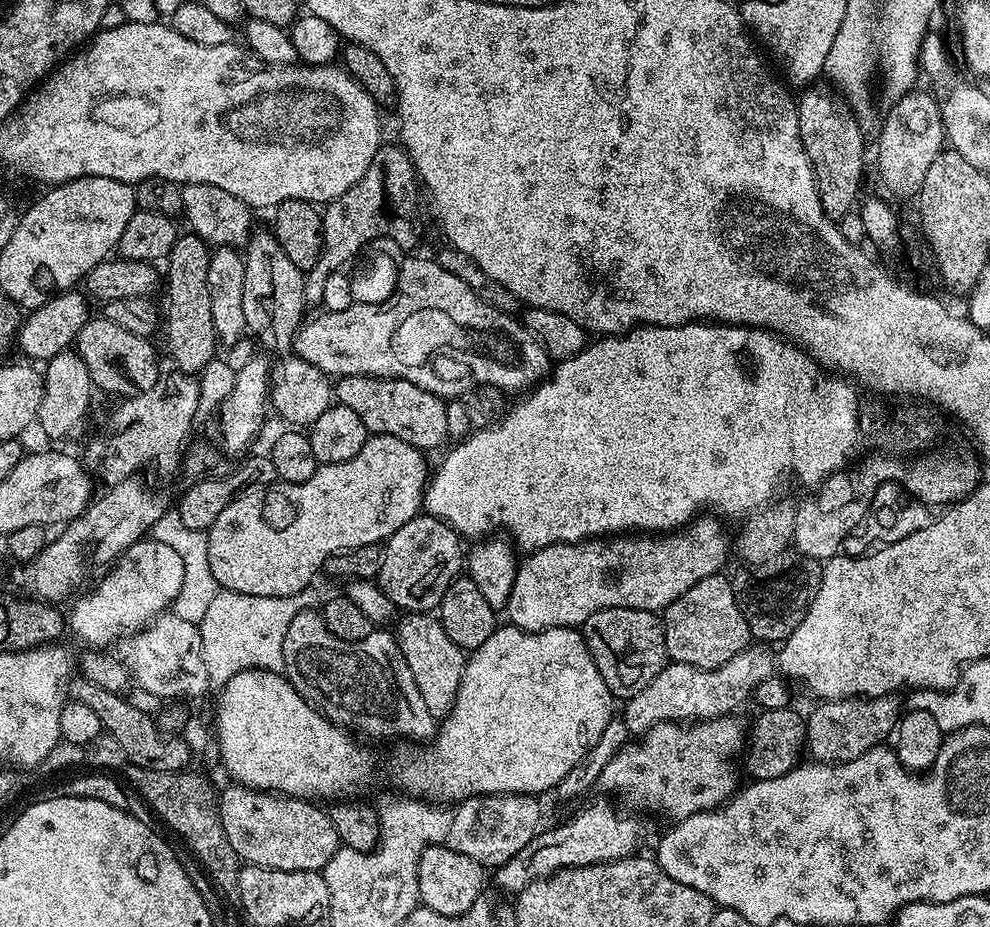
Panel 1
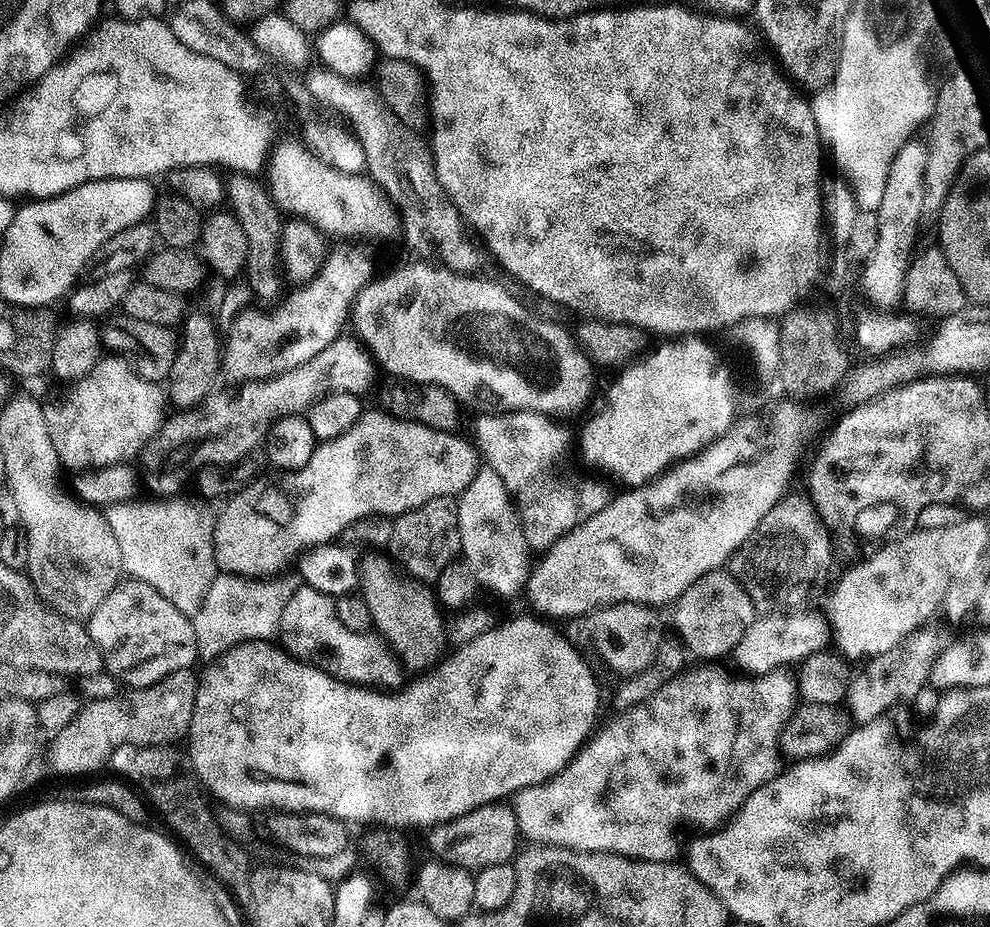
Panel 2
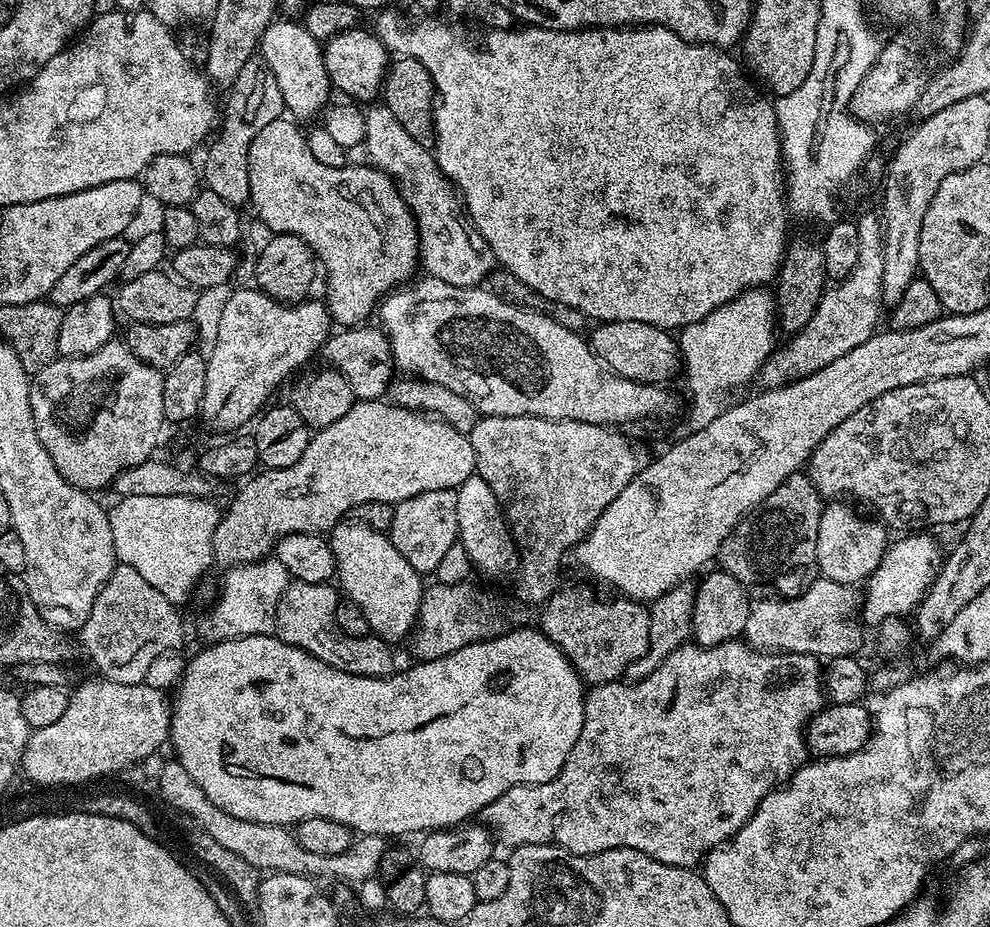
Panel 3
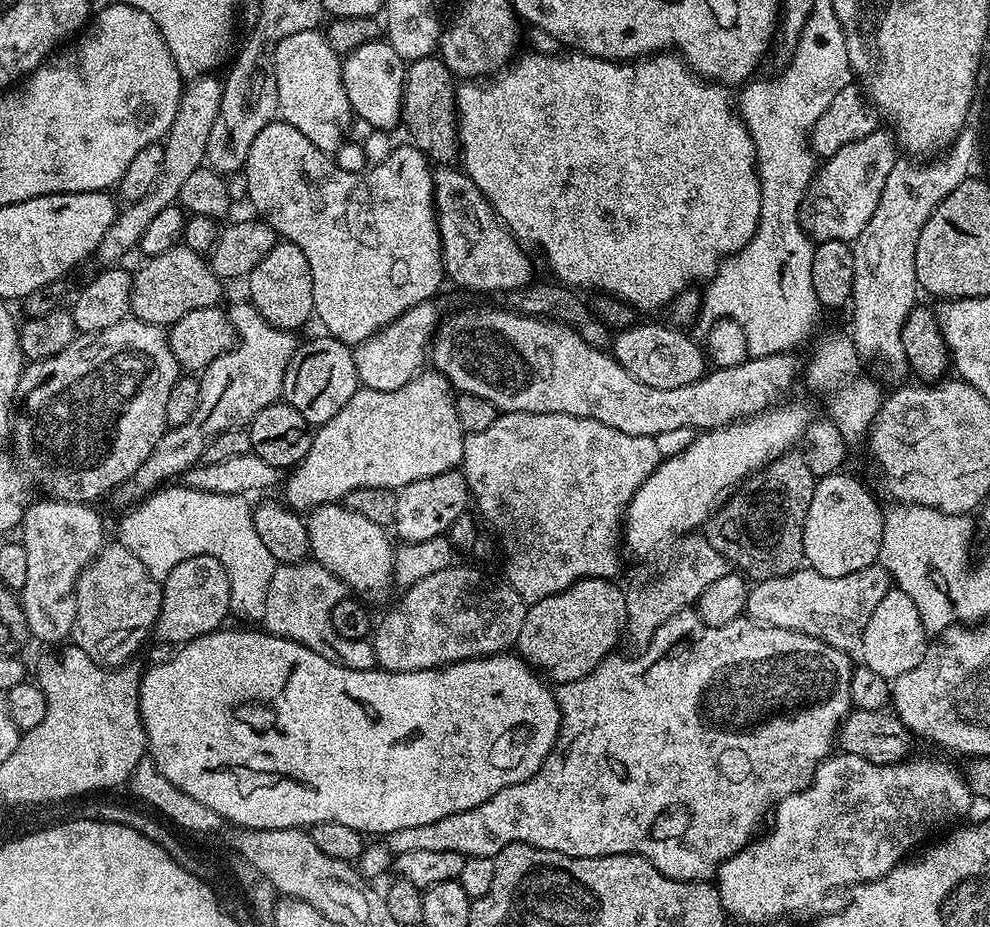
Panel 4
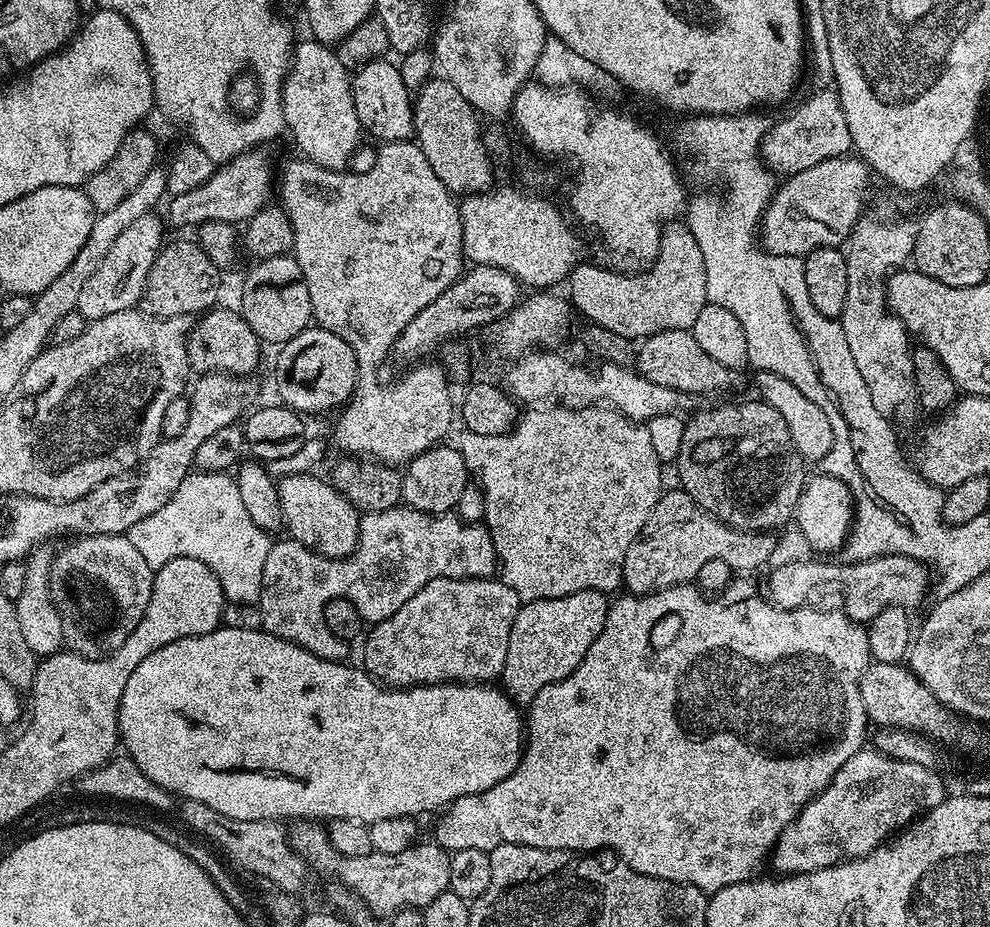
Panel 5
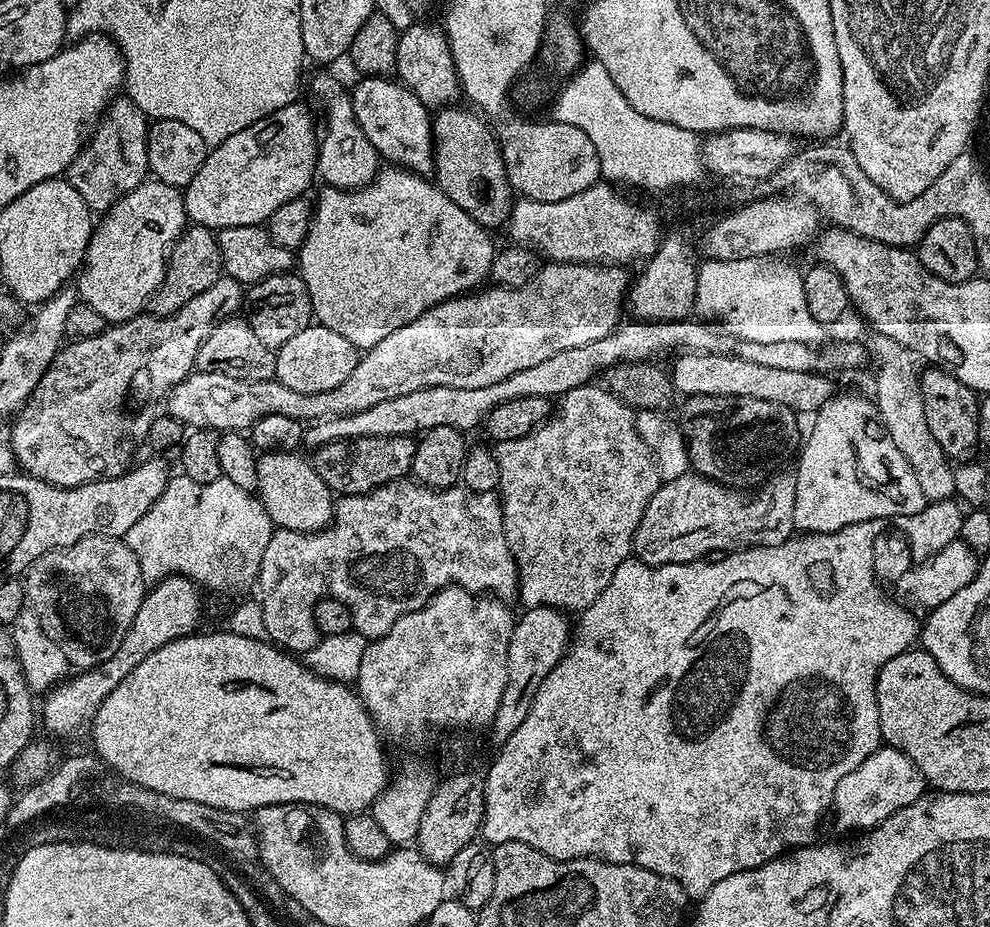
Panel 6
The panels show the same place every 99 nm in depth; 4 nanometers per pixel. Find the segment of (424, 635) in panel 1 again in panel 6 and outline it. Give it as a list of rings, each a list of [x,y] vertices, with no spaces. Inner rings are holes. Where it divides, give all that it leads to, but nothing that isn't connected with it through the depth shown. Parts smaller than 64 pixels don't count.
[[[265,452],[258,459],[258,498],[276,528],[318,532],[334,519],[334,493],[313,465],[296,452]]]

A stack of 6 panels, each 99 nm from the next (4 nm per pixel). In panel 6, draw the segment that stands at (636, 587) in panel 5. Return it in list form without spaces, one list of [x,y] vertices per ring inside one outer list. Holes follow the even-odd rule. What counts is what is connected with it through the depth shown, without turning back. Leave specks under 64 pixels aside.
[[[689,470],[684,476],[674,478],[673,480],[665,480],[661,483],[659,490],[654,494],[654,498],[650,498],[650,502],[646,506],[646,510],[642,514],[642,522],[638,522],[638,530],[632,539],[632,551],[635,559],[640,560],[643,564],[689,564],[691,560],[703,560],[711,557],[713,554],[727,554],[733,550],[742,548],[751,548],[753,546],[774,546],[792,539],[796,523],[794,522],[794,494],[796,493],[795,475],[788,476],[773,475],[771,478],[759,485],[751,494],[745,494],[743,491],[735,488],[728,488],[725,484],[718,484],[714,480],[707,480],[704,476],[698,476],[695,472]]]

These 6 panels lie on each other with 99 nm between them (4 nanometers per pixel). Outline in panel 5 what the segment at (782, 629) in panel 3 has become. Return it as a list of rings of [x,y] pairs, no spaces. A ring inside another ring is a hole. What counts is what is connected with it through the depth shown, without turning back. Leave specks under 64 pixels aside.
[[[885,555],[874,557],[873,560],[868,561],[860,561],[857,564],[852,565],[844,565],[839,562],[832,562],[832,564],[827,564],[827,559],[818,558],[822,560],[792,560],[789,564],[780,564],[776,569],[773,570],[772,573],[768,576],[768,592],[766,591],[766,596],[771,603],[775,604],[778,608],[803,608],[805,606],[811,605],[813,603],[812,600],[815,596],[840,596],[840,604],[839,607],[842,609],[845,616],[849,616],[851,620],[855,620],[857,622],[871,622],[875,619],[876,615],[884,608],[888,607],[900,607],[907,610],[912,610],[915,604],[920,604],[924,600],[924,595],[928,592],[928,572],[929,569],[925,567],[923,563],[920,563],[917,560],[912,560],[910,557],[906,556],[898,556],[898,555]]]

